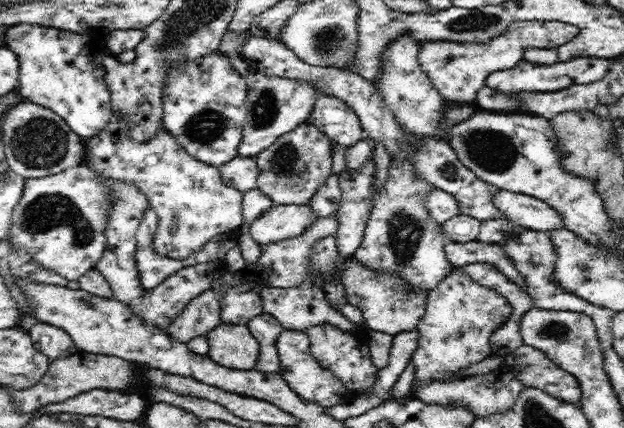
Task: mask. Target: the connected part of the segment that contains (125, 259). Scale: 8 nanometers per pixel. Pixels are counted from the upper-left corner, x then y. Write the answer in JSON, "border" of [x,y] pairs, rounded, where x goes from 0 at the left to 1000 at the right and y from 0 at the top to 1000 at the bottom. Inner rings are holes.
{"border":[[[178,418],[165,421],[171,421],[175,430],[181,430],[181,444],[184,444],[184,493],[181,493],[181,502],[178,502],[178,521],[175,521],[175,530],[171,530],[171,584],[168,598],[157,612],[157,619],[152,619],[152,629],[159,640],[162,640],[162,645],[165,645],[168,657],[171,657],[171,664],[175,664],[181,680],[181,694],[188,703],[205,715],[220,713],[220,708],[226,708],[226,703],[229,703],[229,694],[236,692],[237,685],[237,678],[224,657],[223,624],[218,605],[218,593],[221,591],[218,540],[226,521],[228,502],[239,484],[237,470],[236,463],[207,432],[200,432],[199,428],[192,428],[192,423],[183,423]]]}

